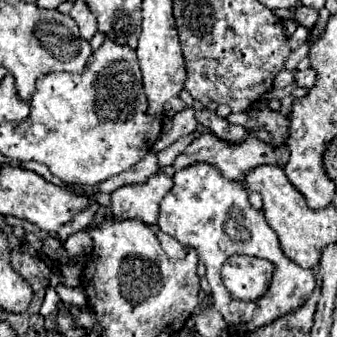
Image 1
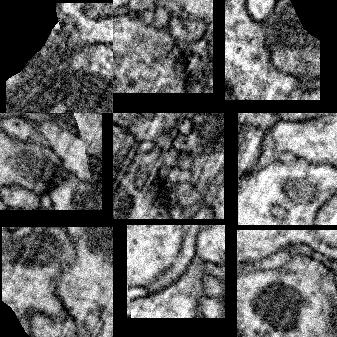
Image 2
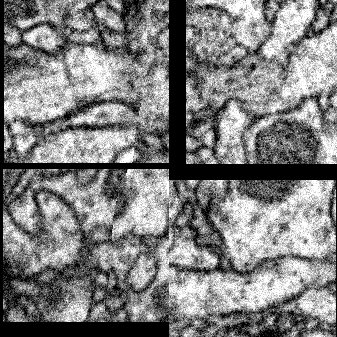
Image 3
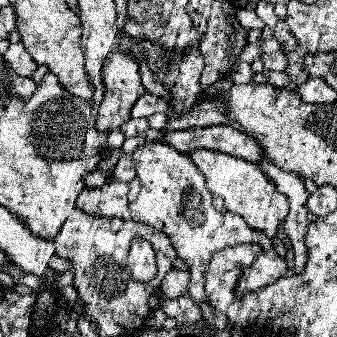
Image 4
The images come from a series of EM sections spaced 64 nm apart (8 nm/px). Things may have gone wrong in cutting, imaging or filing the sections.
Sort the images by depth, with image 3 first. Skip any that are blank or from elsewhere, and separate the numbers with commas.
3, 4, 1, 2

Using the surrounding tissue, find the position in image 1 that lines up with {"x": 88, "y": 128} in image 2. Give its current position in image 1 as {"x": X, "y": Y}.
{"x": 161, "y": 50}

